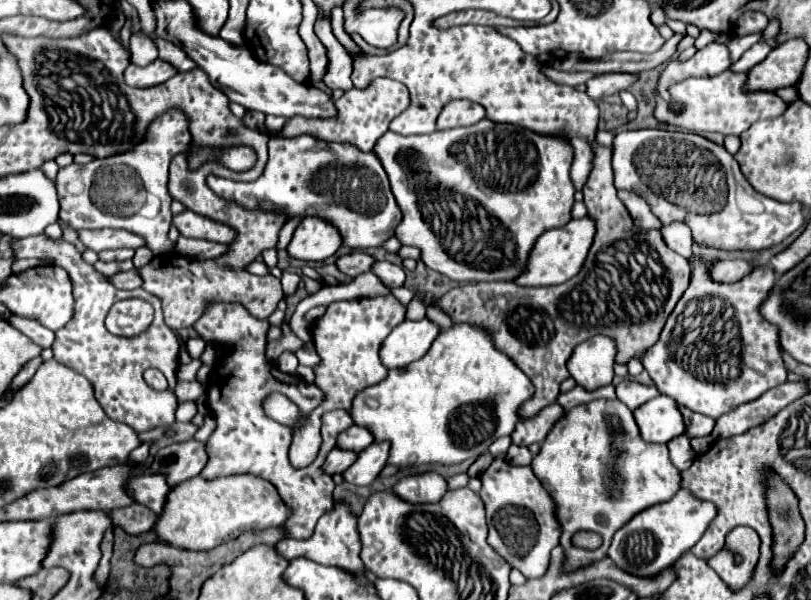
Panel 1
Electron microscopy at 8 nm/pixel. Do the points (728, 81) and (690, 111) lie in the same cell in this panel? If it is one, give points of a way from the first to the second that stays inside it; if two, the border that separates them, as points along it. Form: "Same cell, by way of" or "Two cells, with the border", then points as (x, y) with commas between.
Same cell, by way of (713, 99)

